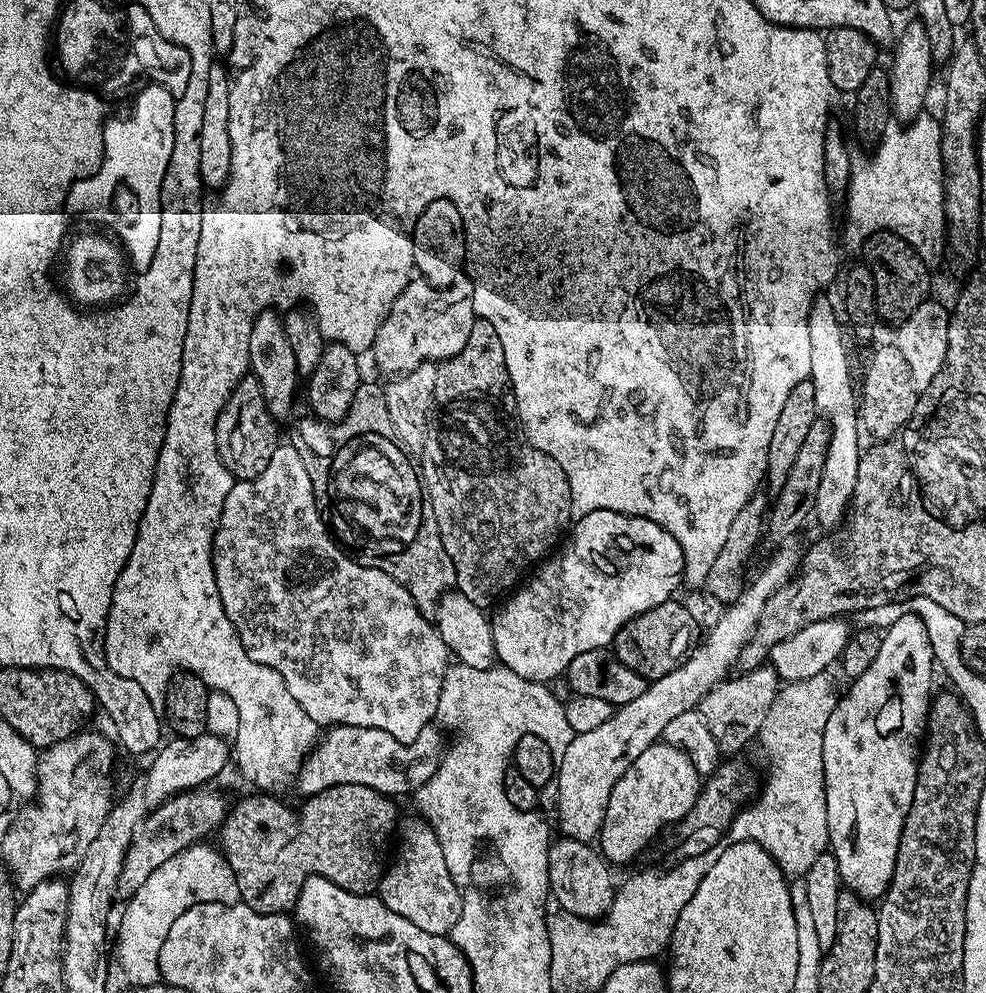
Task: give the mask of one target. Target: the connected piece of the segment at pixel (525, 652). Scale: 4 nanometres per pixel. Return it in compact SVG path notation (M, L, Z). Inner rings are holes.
M594 510L579 517L575 524L571 529L572 545L549 555L535 569L536 577L529 584L521 583L503 601L504 609L491 617L495 659L527 680L552 682L555 676L563 677L578 654L608 648L626 622L673 599L680 583L686 580L682 546L658 522L614 510Z

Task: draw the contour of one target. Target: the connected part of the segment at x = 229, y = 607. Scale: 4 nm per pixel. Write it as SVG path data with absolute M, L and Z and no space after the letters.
M280 442L277 449L274 450L274 456L270 458L270 464L263 470L262 474L258 474L253 480L236 480L232 485L230 494L226 494L226 502L222 506L222 514L216 525L216 536L212 539L212 569L216 575L218 582L218 592L222 598L222 606L226 610L226 614L230 618L230 622L234 622L236 633L240 636L240 641L244 647L244 654L252 659L253 664L261 664L262 666L270 666L278 675L286 682L286 690L290 690L290 694L295 701L302 706L303 710L309 714L319 726L335 726L337 724L349 724L350 726L366 726L367 728L377 728L378 730L386 730L386 734L390 734L398 742L409 744L414 742L414 738L418 738L418 734L422 734L424 728L429 727L436 720L436 711L438 710L438 702L442 694L442 682L446 670L450 667L450 653L446 645L443 644L442 638L439 636L435 623L429 617L420 613L418 606L414 602L414 598L410 598L410 594L398 582L394 582L394 578L390 578L390 574L382 574L382 570L374 570L362 566L358 561L353 560L351 555L334 539L333 533L330 531L329 525L324 524L324 520L320 517L322 512L321 505L316 503L316 495L314 494L314 486L310 482L310 474L308 473L308 465L300 456L295 443Z

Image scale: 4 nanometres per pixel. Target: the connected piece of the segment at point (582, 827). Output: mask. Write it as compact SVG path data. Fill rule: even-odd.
M794 544L783 545L775 552L777 553L769 560L764 570L752 582L750 580L740 596L722 610L724 612L715 622L708 636L704 640L702 638L693 647L683 663L672 670L670 674L651 681L648 689L639 698L634 698L634 702L626 702L623 706L617 707L609 720L603 722L602 726L597 726L594 730L586 733L575 734L573 741L566 747L565 756L558 760L560 793L556 796L556 808L560 811L560 828L564 831L561 833L567 839L592 842L599 837L600 827L606 818L606 802L610 802L610 790L614 790L618 778L632 765L634 758L638 758L638 754L642 754L642 750L646 750L661 739L663 728L669 725L669 721L673 721L678 714L695 709L700 700L706 698L706 694L731 673L738 657L761 620L766 602L782 585L789 583L799 569L802 554L794 547Z

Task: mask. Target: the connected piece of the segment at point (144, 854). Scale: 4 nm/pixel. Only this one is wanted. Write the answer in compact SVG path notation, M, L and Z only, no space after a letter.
M193 790L191 792L178 792L165 800L156 811L144 819L143 824L136 830L128 852L124 856L124 865L120 871L121 897L132 896L162 862L170 862L174 854L189 848L191 844L203 841L208 835L215 833L223 824L230 811L230 800L220 792L212 790Z

